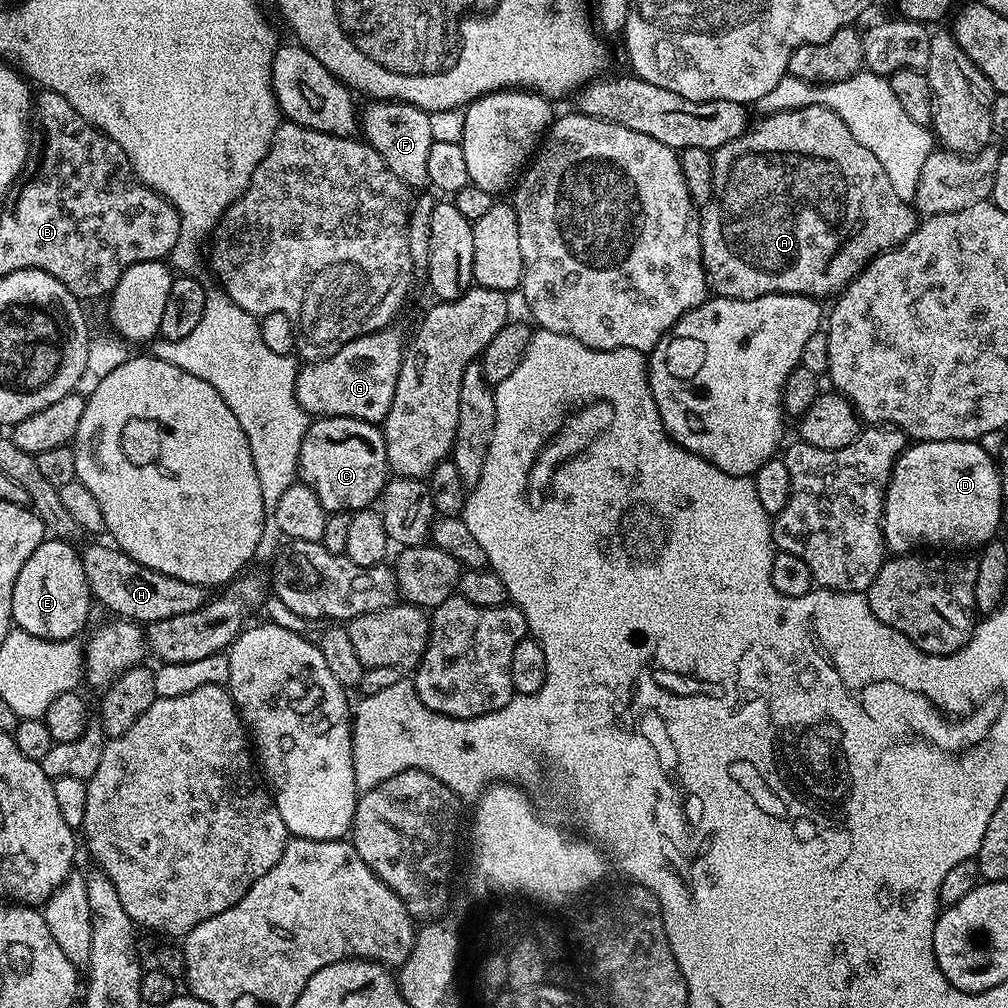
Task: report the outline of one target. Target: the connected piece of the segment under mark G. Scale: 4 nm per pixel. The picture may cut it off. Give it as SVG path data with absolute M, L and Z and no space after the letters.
M396 326L380 328L365 336L346 342L330 358L314 360L305 363L296 374L296 397L304 411L316 418L326 416L345 416L358 418L371 424L379 425L390 410L390 402L394 402L394 386L398 382L398 370L404 361L406 351L406 336L396 329Z

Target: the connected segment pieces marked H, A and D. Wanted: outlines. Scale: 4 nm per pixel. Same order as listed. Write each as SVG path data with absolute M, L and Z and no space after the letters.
M111 543L87 544L80 552L80 561L82 570L86 570L86 582L92 591L92 599L99 607L101 604L109 608L113 617L134 620L141 626L147 626L159 620L178 618L178 614L190 614L210 599L209 589L203 584L182 582L182 578L170 578L170 574L150 570L150 566L134 562L134 558Z
M815 104L798 110L786 110L785 112L773 112L756 121L738 138L726 142L726 146L715 149L712 152L714 162L714 190L707 206L702 209L700 217L700 245L702 246L702 262L708 273L708 282L711 291L717 296L734 298L735 300L753 300L759 296L769 296L775 292L782 294L794 294L795 296L811 296L813 298L835 297L847 288L850 281L865 268L875 256L886 252L890 248L897 248L918 223L918 213L911 203L898 198L886 170L882 170L882 162L850 134L846 122L834 114L834 110L823 108Z
M921 440L905 447L904 453L896 459L896 465L892 468L892 477L888 483L888 489L884 492L884 547L892 554L908 554L920 543L929 544L932 550L964 550L960 548L975 548L988 543L997 535L1000 528L1000 519L1005 519L1002 510L1002 484L1000 482L1000 470L997 461L984 449L983 443L974 440Z

